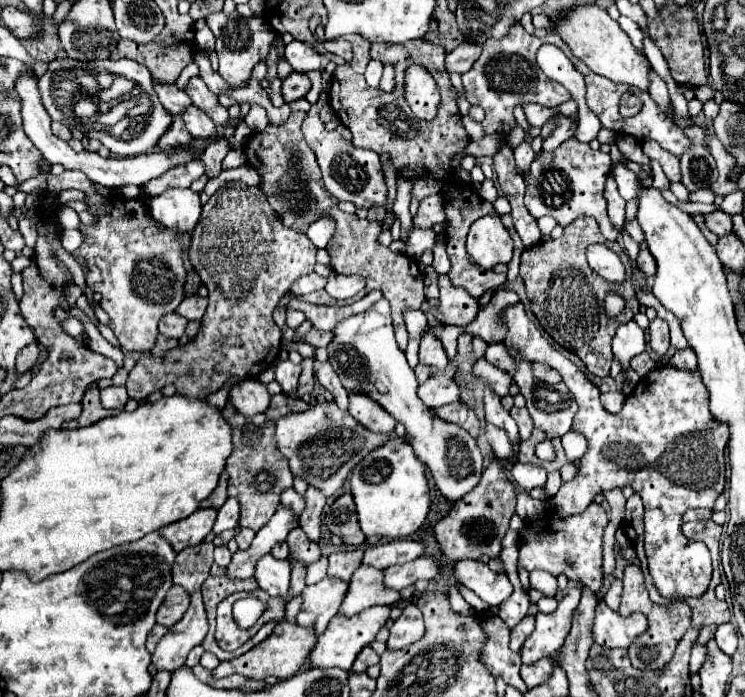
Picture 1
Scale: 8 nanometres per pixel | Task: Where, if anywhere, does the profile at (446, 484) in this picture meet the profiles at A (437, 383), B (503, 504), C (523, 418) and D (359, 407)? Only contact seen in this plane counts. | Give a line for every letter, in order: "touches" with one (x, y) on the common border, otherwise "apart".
A: touches (421, 399)
B: touches (473, 488)
C: apart
D: touches (376, 402)

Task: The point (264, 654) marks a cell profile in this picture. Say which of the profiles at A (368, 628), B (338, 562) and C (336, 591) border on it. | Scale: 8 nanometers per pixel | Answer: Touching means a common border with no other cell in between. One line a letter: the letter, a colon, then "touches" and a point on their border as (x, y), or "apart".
A: touches (311, 648)
B: apart
C: touches (307, 627)

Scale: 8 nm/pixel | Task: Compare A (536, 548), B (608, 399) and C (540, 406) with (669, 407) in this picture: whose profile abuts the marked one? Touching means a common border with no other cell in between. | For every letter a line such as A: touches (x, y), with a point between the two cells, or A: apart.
A: touches (571, 514)
B: touches (610, 411)
C: touches (573, 399)

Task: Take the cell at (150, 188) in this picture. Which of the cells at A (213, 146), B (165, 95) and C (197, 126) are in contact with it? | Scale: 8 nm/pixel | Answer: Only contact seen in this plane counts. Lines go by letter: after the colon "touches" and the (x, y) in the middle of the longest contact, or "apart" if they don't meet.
A: touches (202, 164)
B: apart
C: apart

